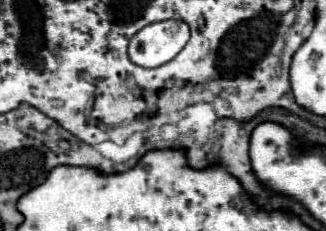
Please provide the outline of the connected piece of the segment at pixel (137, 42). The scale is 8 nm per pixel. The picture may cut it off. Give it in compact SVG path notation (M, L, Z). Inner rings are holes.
M159 21L143 27L129 43L129 59L141 67L171 61L189 41L191 29L183 21Z

